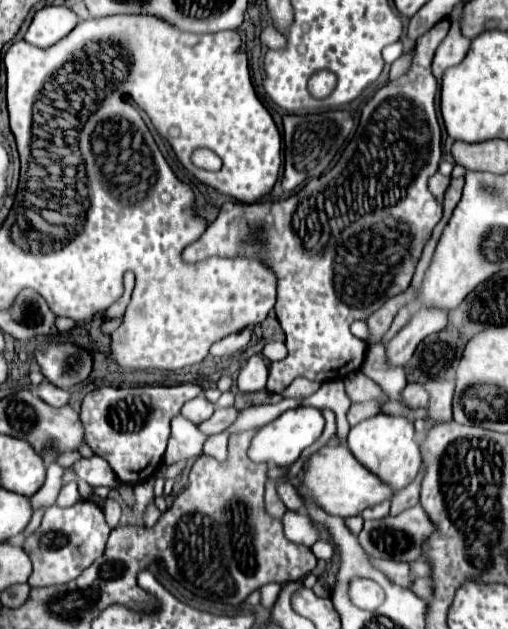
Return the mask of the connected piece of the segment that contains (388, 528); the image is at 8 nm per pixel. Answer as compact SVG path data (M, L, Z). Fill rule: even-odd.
M415 505L411 509L405 509L397 517L389 515L389 517L383 517L379 521L365 521L357 539L359 539L359 545L363 547L363 551L371 557L411 563L411 561L417 561L419 557L423 557L421 545L423 545L425 537L429 537L429 533L433 533L433 523L429 523L429 517L423 511L423 507Z

